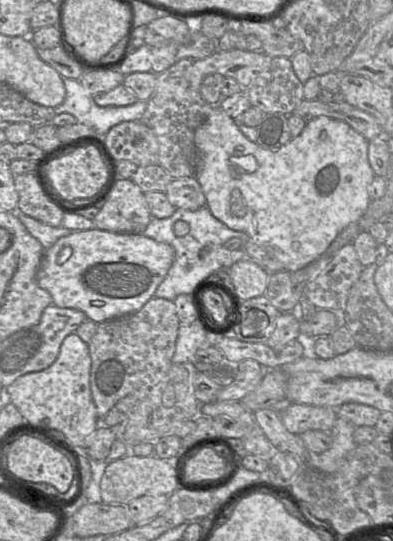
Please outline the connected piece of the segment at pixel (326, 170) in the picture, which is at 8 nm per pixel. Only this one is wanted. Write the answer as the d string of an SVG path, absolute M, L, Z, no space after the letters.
M211 105L203 122L195 130L194 144L197 151L197 166L194 177L199 182L206 198L205 206L215 218L224 223L228 228L247 234L250 240L259 245L279 250L284 270L299 270L323 256L341 231L350 223L356 221L367 210L372 201L368 194L368 186L375 177L375 173L368 161L369 140L344 121L331 119L326 116L307 120L304 129L297 137L292 138L288 143L276 150L269 150L246 138L232 117L228 116L217 105Z

